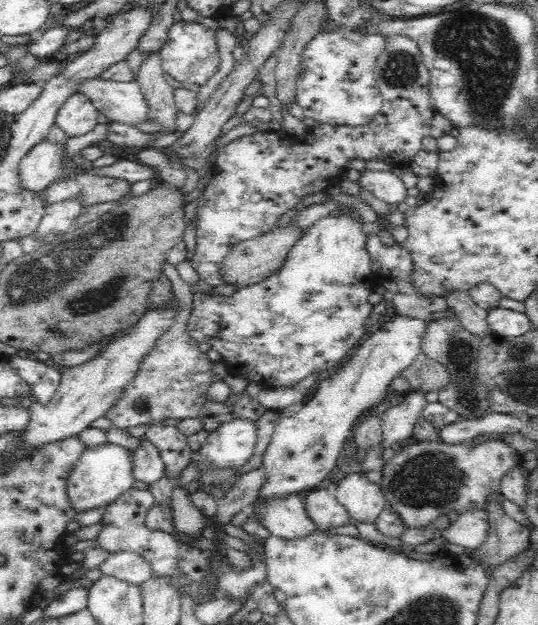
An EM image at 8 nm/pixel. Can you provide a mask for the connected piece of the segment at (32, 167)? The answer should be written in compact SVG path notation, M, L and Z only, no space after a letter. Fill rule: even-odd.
M66 136L65 142L52 142L43 138L23 156L20 161L23 188L43 194L46 187L67 176L62 164L69 138Z

